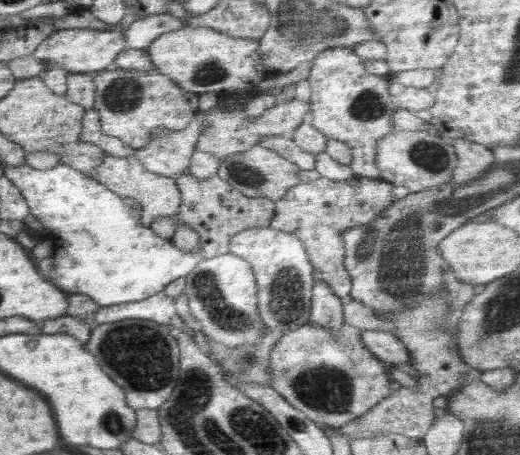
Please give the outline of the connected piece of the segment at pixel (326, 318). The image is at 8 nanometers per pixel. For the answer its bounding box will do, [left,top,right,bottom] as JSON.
[309,281,344,334]

